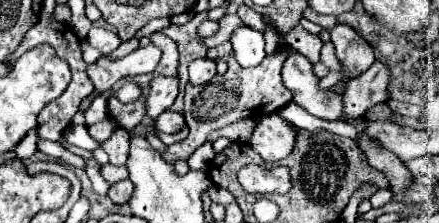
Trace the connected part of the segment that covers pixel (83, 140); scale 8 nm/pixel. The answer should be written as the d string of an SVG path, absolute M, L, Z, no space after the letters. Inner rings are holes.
M82 125L70 127L70 129L66 131L66 139L68 139L70 143L74 143L74 145L78 145L78 147L82 147L82 149L90 149L90 151L94 151L94 149L100 147L100 143L94 141L94 139L88 135L88 129L82 127Z

